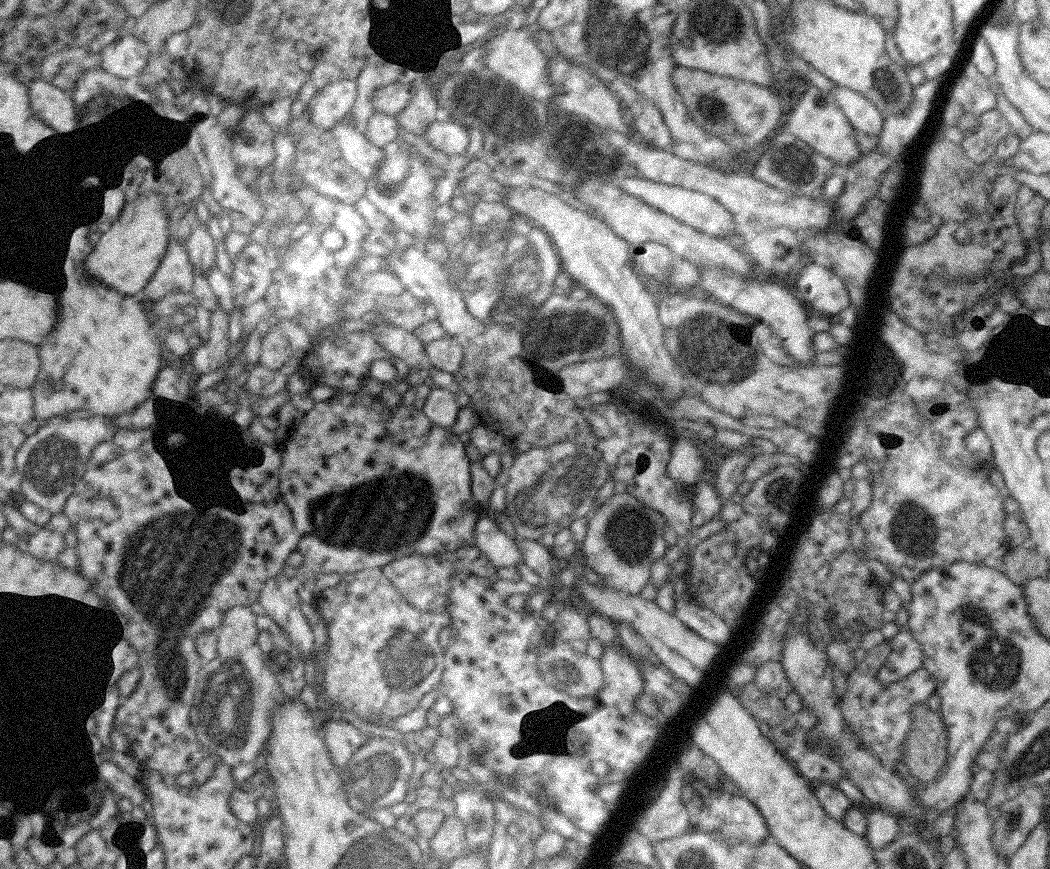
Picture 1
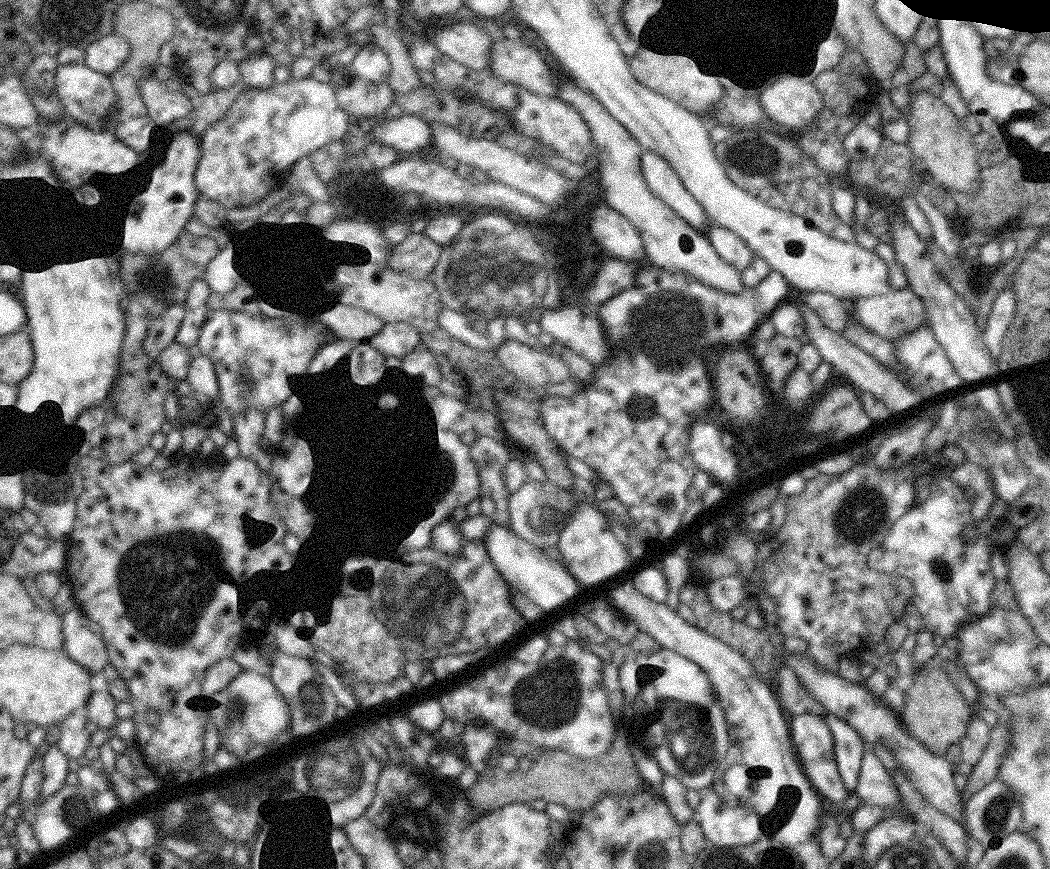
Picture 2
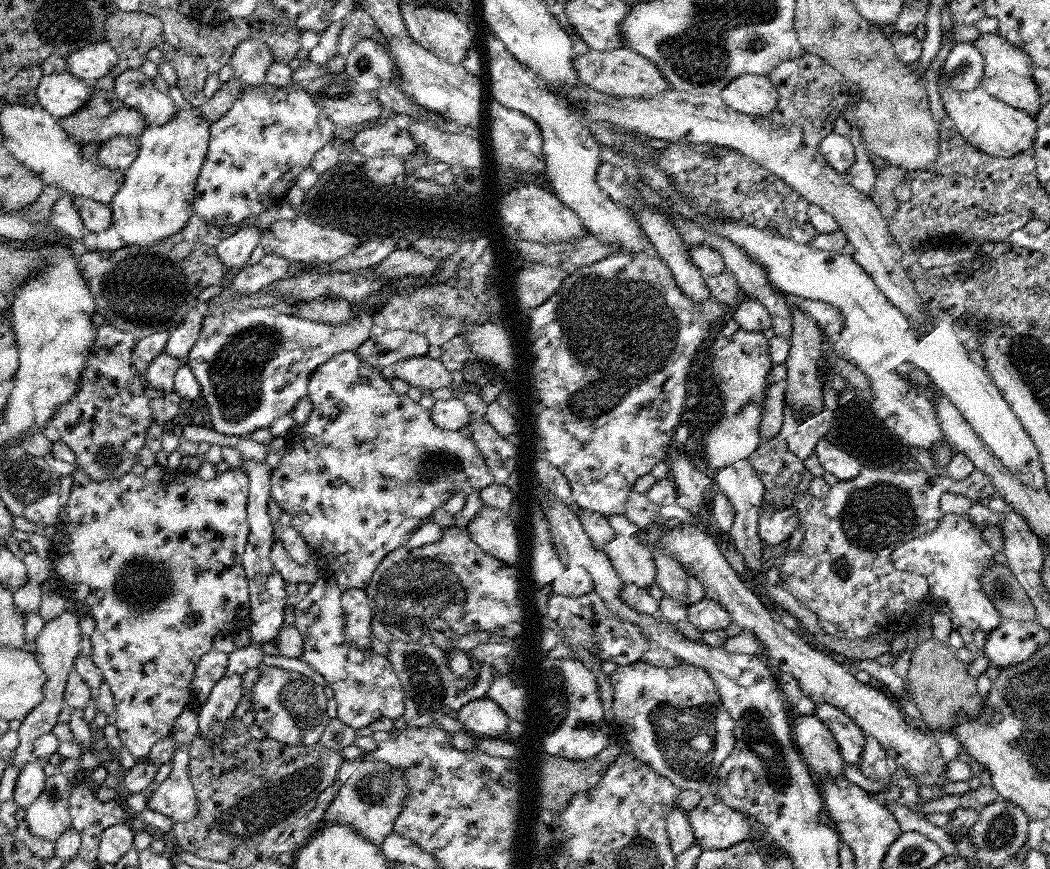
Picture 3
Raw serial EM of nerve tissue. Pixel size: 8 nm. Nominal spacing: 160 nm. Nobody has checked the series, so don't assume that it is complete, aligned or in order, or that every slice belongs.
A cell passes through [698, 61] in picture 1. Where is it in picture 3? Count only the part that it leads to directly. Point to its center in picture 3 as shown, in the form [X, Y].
[596, 15]

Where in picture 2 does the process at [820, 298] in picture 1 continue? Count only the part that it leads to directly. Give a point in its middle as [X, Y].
[833, 311]

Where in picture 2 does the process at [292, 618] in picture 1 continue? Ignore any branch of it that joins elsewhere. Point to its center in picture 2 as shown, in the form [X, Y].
[312, 704]

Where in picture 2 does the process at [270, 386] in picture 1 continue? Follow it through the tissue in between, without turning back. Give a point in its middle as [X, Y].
[248, 430]

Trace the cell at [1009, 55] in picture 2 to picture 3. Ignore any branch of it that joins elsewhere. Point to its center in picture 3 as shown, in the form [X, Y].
[963, 71]

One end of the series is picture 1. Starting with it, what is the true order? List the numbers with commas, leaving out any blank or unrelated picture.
1, 2, 3

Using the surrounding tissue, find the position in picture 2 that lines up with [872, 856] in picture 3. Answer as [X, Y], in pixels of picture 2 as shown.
[863, 862]

